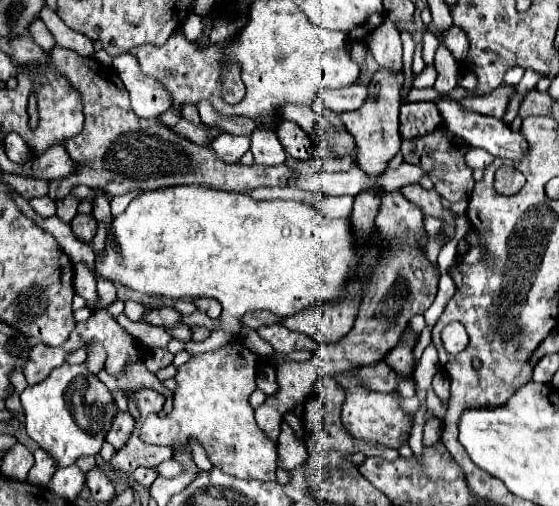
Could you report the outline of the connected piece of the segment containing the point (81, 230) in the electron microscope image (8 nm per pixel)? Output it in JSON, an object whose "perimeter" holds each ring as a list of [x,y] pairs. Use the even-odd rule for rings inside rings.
{"perimeter":[[[77,214],[71,220],[71,228],[81,242],[91,242],[97,234],[97,220],[93,214]]]}

